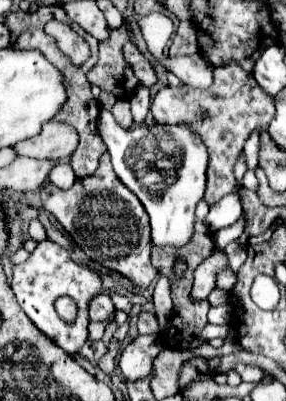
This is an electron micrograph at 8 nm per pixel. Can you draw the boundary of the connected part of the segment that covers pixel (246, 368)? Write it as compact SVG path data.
M241 361L233 365L233 371L237 371L237 373L241 375L241 379L243 379L243 381L259 383L259 381L261 381L261 377L263 377L263 371L261 371L259 367L255 367L255 365L245 365L245 363L241 363Z

